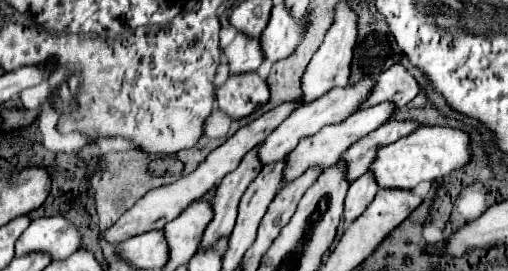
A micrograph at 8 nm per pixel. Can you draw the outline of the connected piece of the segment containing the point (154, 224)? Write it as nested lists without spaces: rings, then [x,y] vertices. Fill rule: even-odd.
[[[298,98],[298,100],[290,100],[290,102],[284,102],[284,104],[278,104],[276,108],[268,110],[268,112],[262,114],[262,116],[258,116],[258,118],[252,120],[250,124],[242,126],[242,128],[240,128],[236,134],[232,134],[224,144],[220,144],[218,148],[214,148],[214,150],[206,156],[206,160],[204,160],[192,174],[182,176],[180,180],[176,180],[176,182],[172,182],[172,184],[168,184],[168,186],[160,186],[160,188],[154,188],[154,190],[146,192],[128,212],[124,212],[124,214],[120,216],[120,220],[118,220],[114,226],[106,228],[106,232],[102,234],[102,240],[110,242],[110,244],[118,244],[118,242],[122,242],[122,240],[128,240],[130,236],[138,236],[138,234],[144,234],[144,232],[148,232],[148,230],[162,228],[168,220],[174,220],[184,208],[188,208],[194,200],[198,200],[200,196],[204,196],[212,186],[218,186],[220,180],[222,180],[226,174],[230,174],[232,170],[236,170],[238,164],[240,164],[240,160],[244,158],[244,154],[246,154],[248,150],[252,150],[256,144],[264,142],[266,136],[268,136],[282,120],[286,120],[286,116],[290,116],[302,102],[304,102],[304,100]]]

